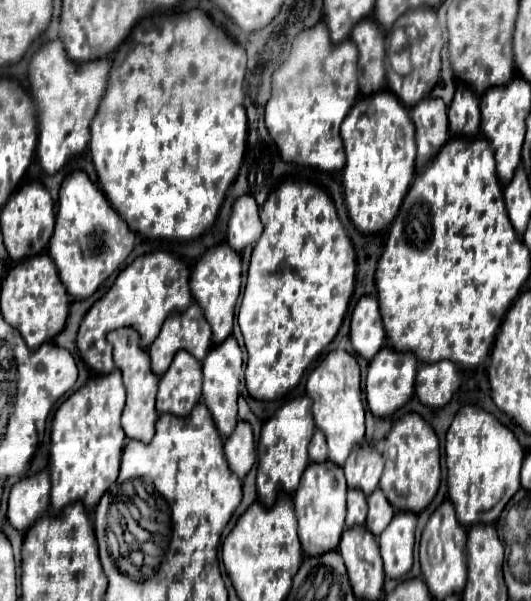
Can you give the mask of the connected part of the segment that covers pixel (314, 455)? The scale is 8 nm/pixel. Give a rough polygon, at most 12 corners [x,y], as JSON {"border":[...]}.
{"border":[[321,430],[309,442],[311,462],[327,460],[327,444]]}

